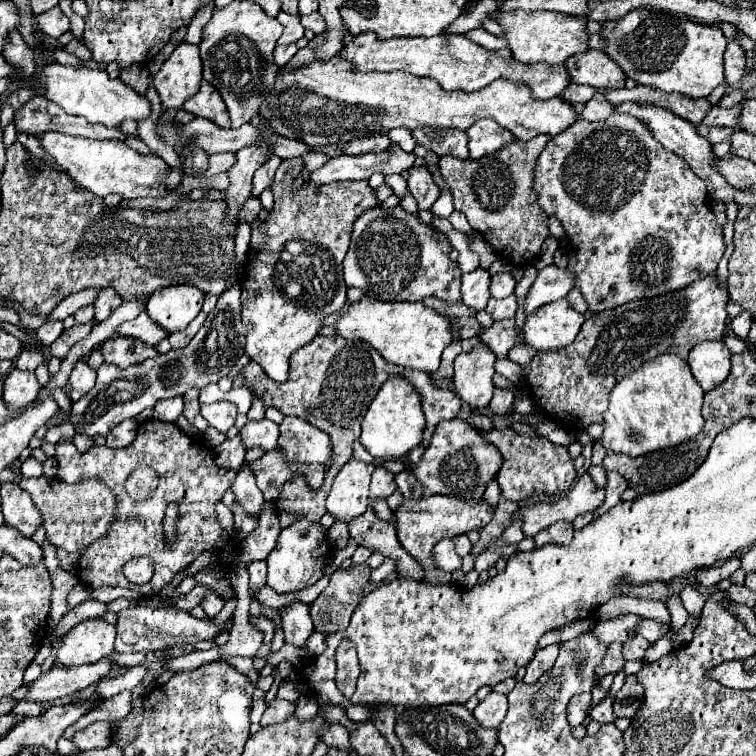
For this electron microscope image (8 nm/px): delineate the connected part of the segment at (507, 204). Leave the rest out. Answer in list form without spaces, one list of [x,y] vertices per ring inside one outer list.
[[[539,135],[531,141],[513,139],[507,147],[483,159],[441,157],[439,171],[451,189],[455,209],[461,211],[469,225],[477,229],[495,253],[515,265],[529,265],[537,259],[541,245],[549,237],[549,217],[537,205],[537,195],[531,189],[533,165],[547,145],[549,137]]]

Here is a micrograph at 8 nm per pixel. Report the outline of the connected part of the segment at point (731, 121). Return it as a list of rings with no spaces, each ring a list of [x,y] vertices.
[[[713,105],[711,111],[705,115],[703,123],[705,125],[711,125],[711,127],[737,127],[737,121],[739,121],[739,115],[741,115],[741,109],[739,105],[731,107],[731,109],[723,109],[719,105]]]

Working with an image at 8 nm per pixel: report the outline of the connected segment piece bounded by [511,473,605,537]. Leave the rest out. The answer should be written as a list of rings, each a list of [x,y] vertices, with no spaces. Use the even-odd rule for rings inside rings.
[[[583,473],[577,479],[575,487],[569,489],[569,495],[559,497],[555,501],[519,507],[511,515],[511,521],[521,521],[523,533],[527,537],[533,537],[555,521],[573,521],[581,513],[595,511],[597,507],[603,505],[603,499],[605,499],[605,491],[595,487],[589,473]]]

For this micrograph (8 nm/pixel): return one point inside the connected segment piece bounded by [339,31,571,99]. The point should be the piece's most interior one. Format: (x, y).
(453, 61)

